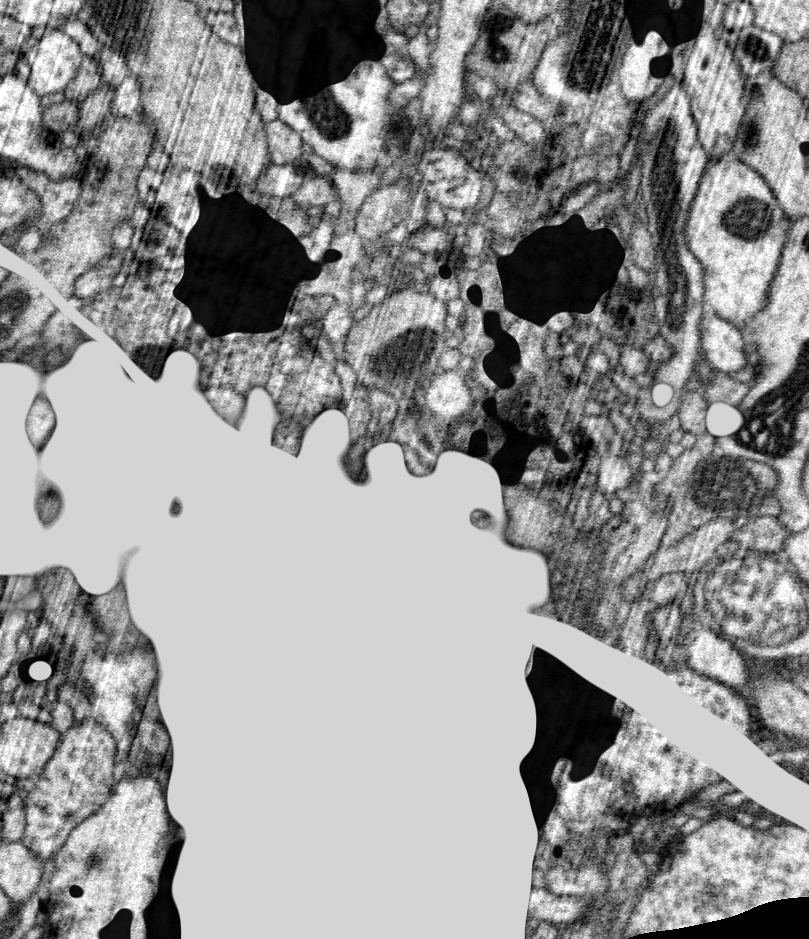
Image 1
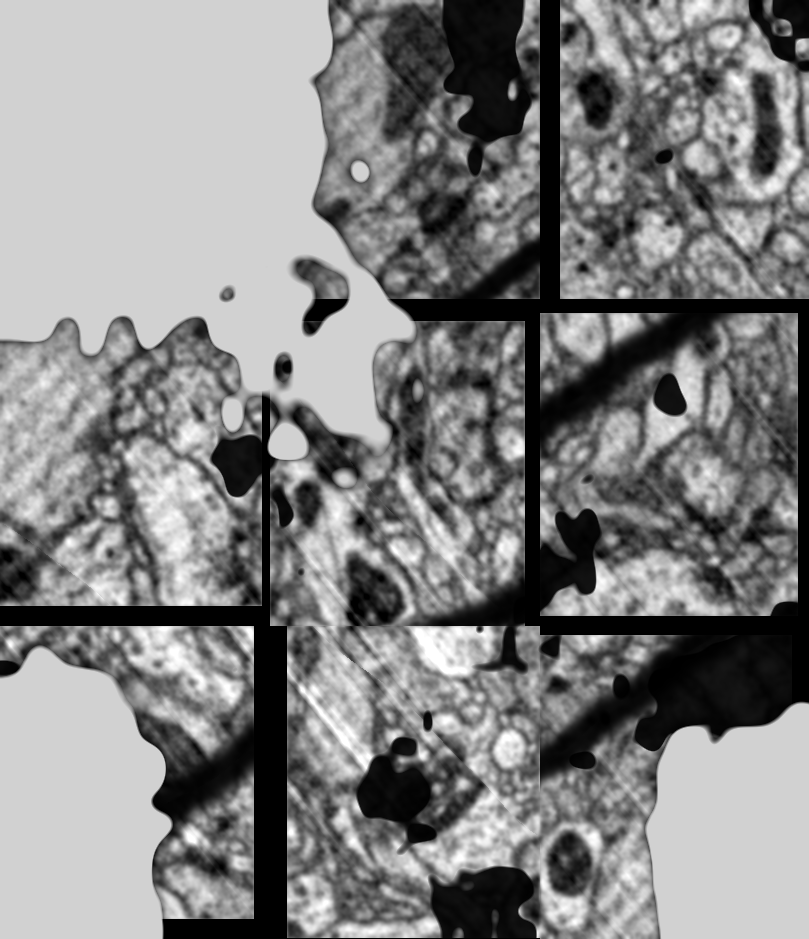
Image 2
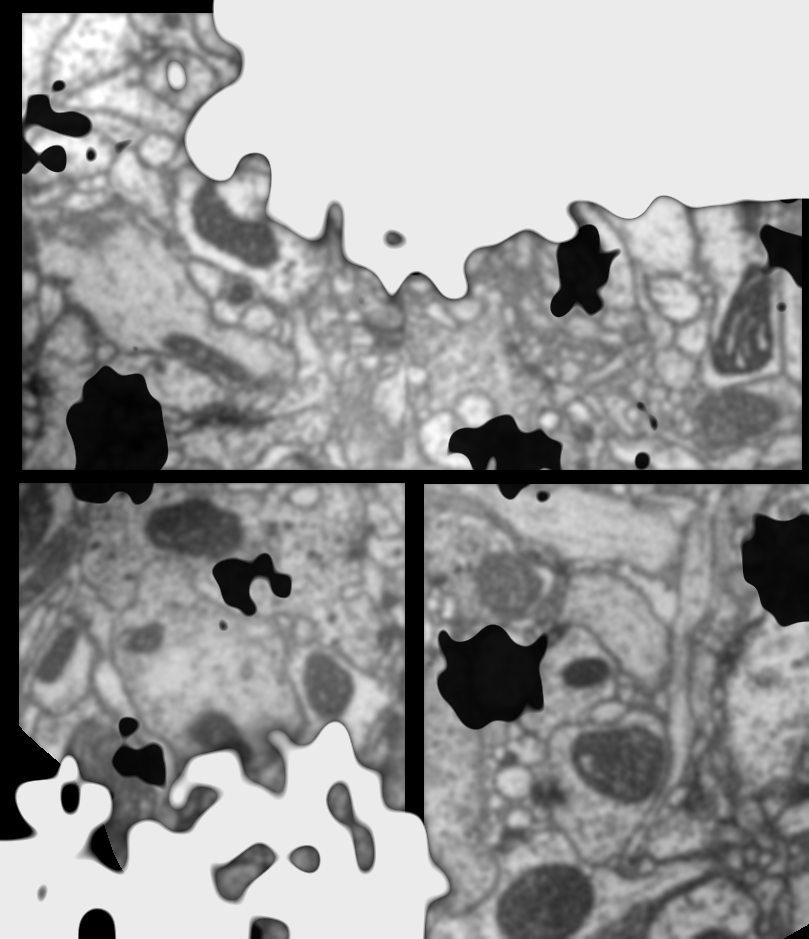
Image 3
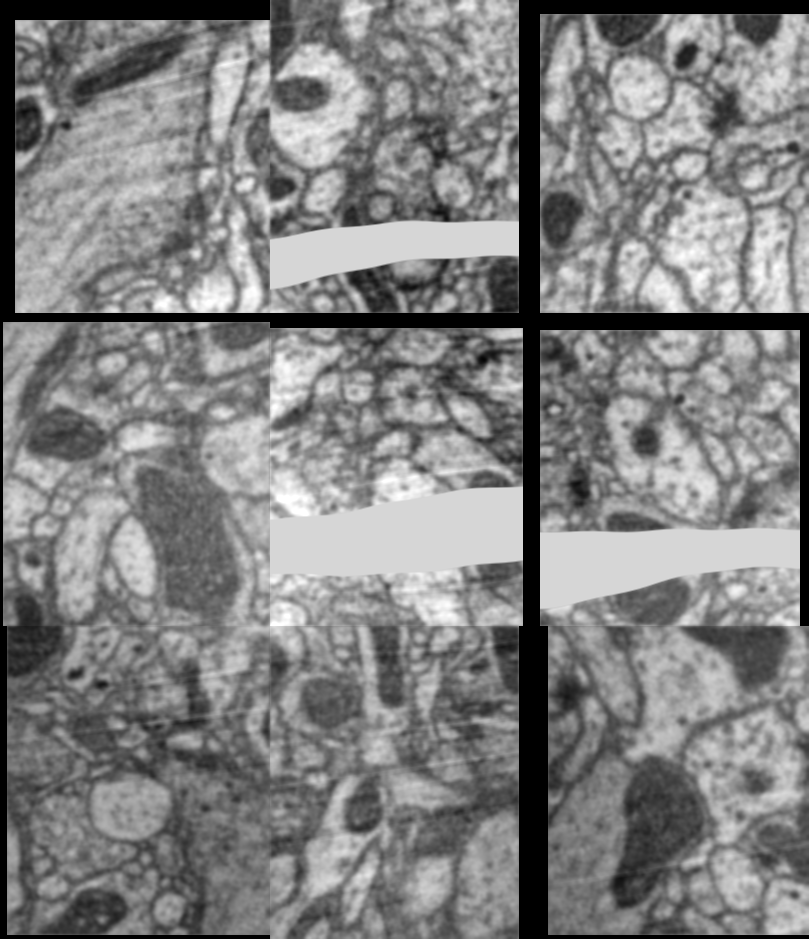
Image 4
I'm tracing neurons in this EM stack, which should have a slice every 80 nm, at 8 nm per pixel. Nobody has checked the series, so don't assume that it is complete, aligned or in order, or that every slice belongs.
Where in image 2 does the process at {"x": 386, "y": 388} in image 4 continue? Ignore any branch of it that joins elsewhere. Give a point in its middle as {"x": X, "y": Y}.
{"x": 497, "y": 251}

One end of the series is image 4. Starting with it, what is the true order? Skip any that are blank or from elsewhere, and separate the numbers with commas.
4, 2, 1, 3

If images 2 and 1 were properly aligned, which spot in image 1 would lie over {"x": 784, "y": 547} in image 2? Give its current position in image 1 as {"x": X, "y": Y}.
{"x": 595, "y": 830}

